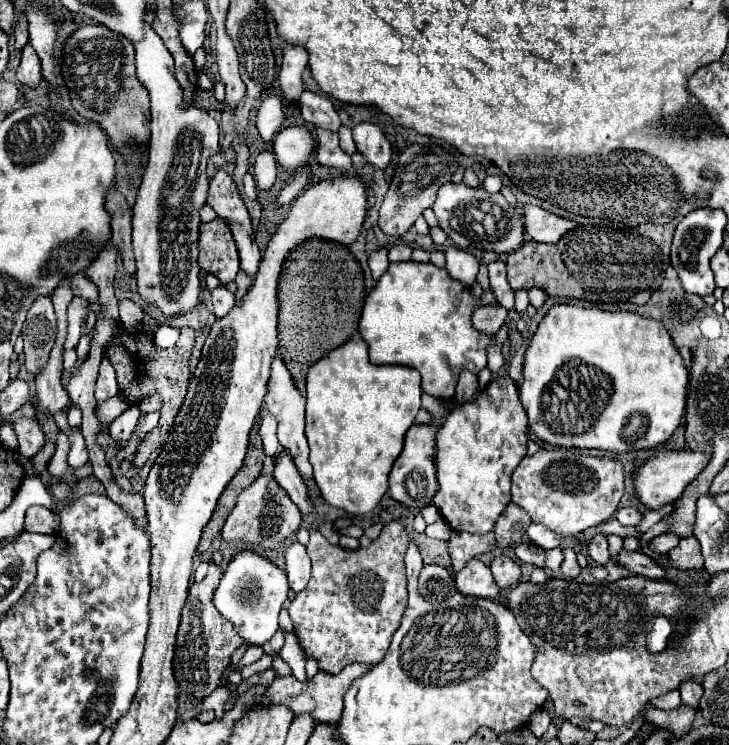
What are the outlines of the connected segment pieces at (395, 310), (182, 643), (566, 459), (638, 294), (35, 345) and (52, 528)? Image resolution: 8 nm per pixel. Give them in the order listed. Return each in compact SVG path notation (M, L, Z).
M398 262L390 264L388 270L380 276L376 288L366 296L364 310L358 322L358 332L368 344L372 364L402 364L416 368L422 374L422 390L430 396L450 400L456 390L454 370L446 366L446 350L466 350L466 338L474 338L472 312L470 310L472 292L466 290L460 282L448 276L446 270L436 268L434 264L418 262Z
M210 560L210 570L208 570L206 578L202 582L192 582L192 586L188 590L188 600L182 608L180 626L178 626L178 634L176 634L176 652L174 652L174 660L172 660L174 676L176 676L176 682L178 682L178 688L186 696L198 698L198 700L208 698L220 686L228 686L230 690L236 688L234 684L228 684L224 680L224 672L230 664L232 652L244 640L218 614L218 610L212 604L212 594L214 594L214 588L218 586L220 578L222 578L222 570Z
M540 448L534 456L522 458L518 468L512 474L512 502L522 506L532 522L544 524L550 530L554 530L560 536L574 536L584 532L590 526L596 526L608 518L614 516L620 498L624 494L624 466L620 460L606 456L606 454L594 454L586 450L566 450L566 448L554 448L544 450Z
M582 218L580 224L566 236L562 236L556 244L540 244L530 240L524 242L514 254L510 254L506 260L508 284L512 286L512 290L528 290L536 286L548 296L580 298L596 304L646 304L652 292L660 288L664 272L670 266L670 244L674 228L674 222L644 222L638 226L628 226L614 220Z
M50 296L36 298L28 310L28 318L22 328L24 338L24 366L28 372L38 374L48 362L48 354L56 340L56 316Z
M32 506L24 518L26 532L42 532L42 534L56 534L58 532L58 514L44 506Z

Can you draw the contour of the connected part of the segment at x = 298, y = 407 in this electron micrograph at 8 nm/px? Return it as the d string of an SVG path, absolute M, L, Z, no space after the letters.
M274 358L274 364L272 364L272 376L270 376L270 382L268 382L268 394L264 398L264 406L278 420L278 440L280 440L280 444L292 454L294 464L300 470L300 474L306 480L310 480L312 478L312 466L308 462L308 442L306 442L306 436L304 436L304 396L296 390L294 382L290 378L290 372L286 370L286 366L280 358Z

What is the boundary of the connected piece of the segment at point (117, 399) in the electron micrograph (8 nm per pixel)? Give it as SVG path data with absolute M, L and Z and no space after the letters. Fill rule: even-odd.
M118 394L118 396L108 398L106 402L102 402L102 404L96 406L96 418L98 418L100 424L110 424L110 422L114 422L126 408L128 408L128 404L126 404L124 396Z

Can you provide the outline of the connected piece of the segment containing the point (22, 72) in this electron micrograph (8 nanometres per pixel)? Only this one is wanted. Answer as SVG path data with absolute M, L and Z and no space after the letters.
M30 42L22 50L22 60L20 60L16 78L22 84L30 86L30 88L36 88L40 84L40 80L42 80L42 74L40 74L40 58L38 58L36 50L30 46Z

